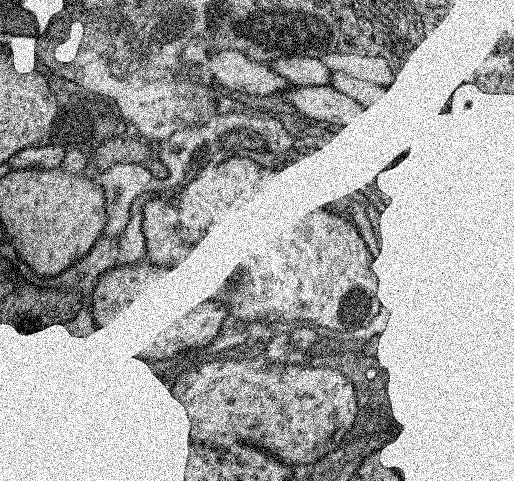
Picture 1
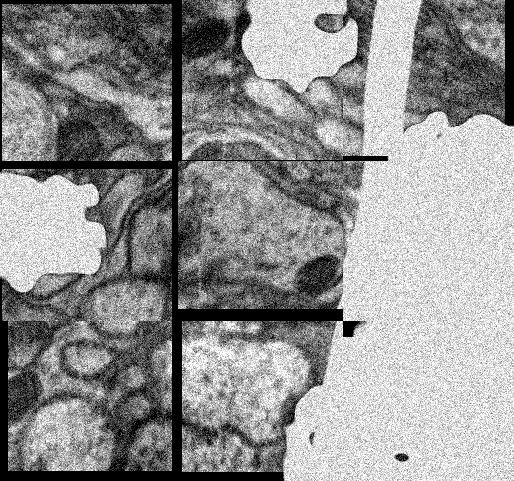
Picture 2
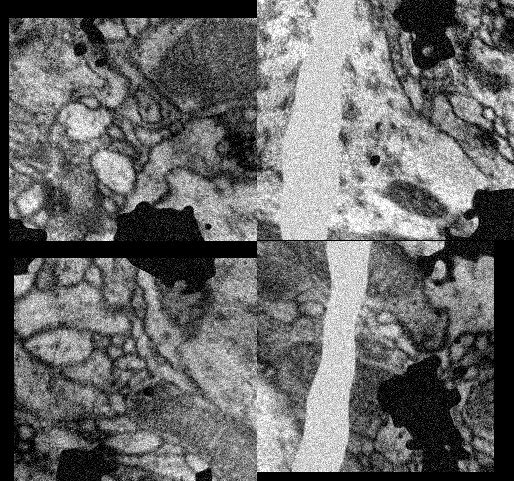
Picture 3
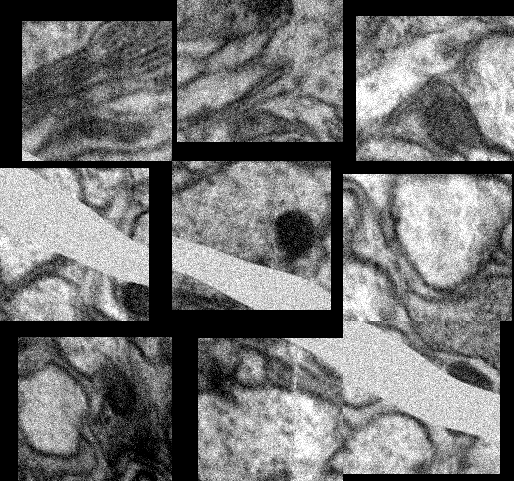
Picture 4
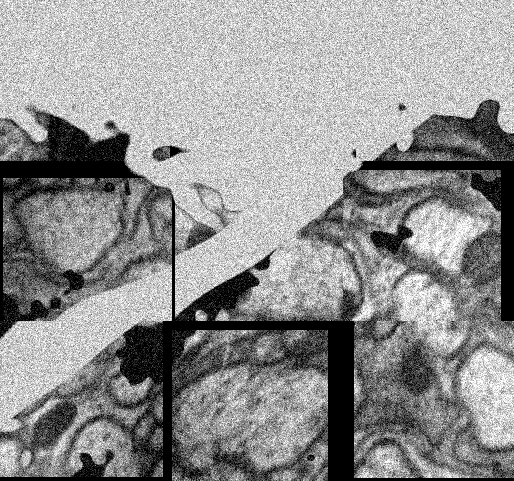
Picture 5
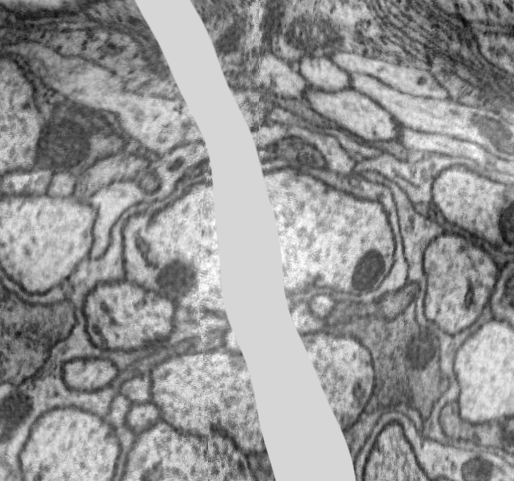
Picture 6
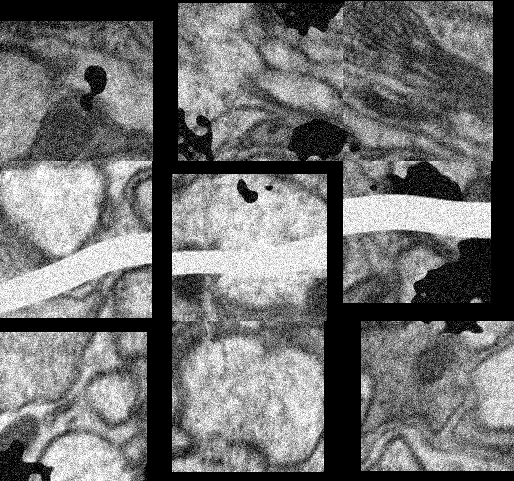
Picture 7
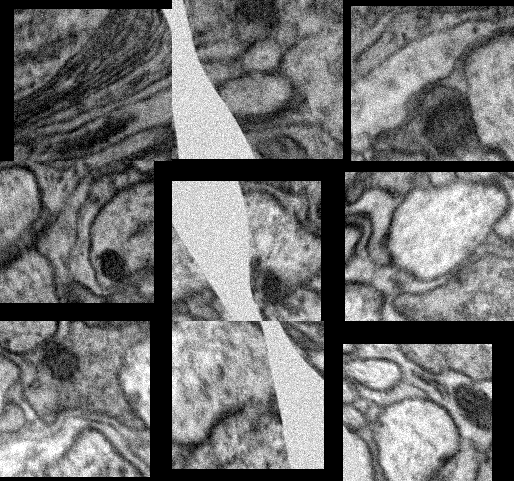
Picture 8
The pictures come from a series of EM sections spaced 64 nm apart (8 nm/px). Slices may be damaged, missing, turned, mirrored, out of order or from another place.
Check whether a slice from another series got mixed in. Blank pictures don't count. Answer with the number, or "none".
3

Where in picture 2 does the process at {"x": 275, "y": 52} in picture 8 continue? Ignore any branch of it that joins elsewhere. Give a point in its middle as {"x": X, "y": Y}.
{"x": 317, "y": 94}

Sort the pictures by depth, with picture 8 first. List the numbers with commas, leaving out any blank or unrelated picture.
8, 7, 4, 5, 6, 1, 2

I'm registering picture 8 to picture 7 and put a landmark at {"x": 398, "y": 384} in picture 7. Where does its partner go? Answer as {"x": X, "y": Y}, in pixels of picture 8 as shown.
{"x": 95, "y": 382}

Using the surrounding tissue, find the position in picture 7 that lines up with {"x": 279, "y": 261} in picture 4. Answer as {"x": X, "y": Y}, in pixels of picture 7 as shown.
{"x": 202, "y": 304}

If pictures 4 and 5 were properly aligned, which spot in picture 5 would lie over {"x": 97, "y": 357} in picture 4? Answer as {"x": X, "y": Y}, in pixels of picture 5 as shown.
{"x": 438, "y": 333}

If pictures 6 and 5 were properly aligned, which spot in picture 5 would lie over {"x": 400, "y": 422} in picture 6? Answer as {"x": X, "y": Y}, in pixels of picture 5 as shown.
{"x": 395, "y": 444}

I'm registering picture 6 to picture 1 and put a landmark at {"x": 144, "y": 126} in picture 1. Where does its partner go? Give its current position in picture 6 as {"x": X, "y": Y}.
{"x": 142, "y": 142}

